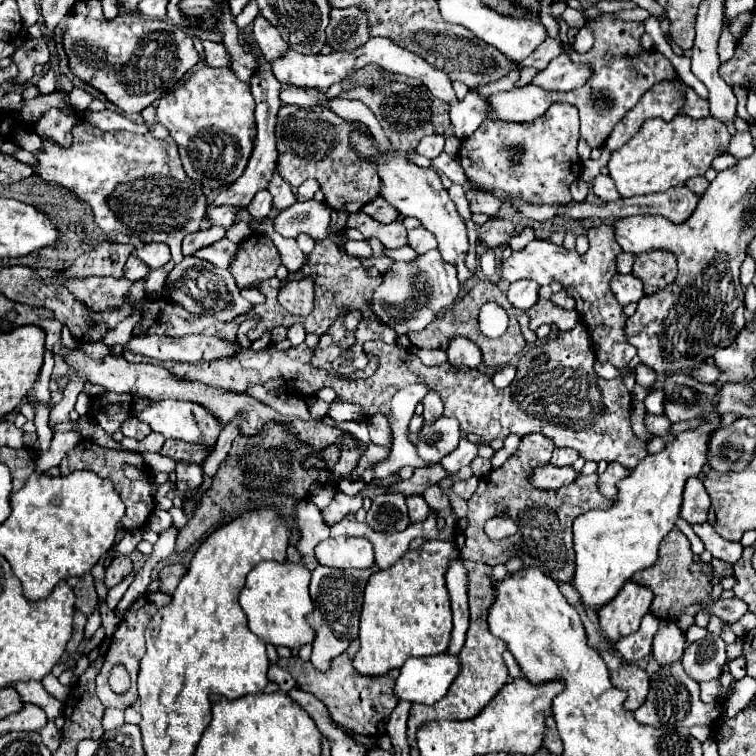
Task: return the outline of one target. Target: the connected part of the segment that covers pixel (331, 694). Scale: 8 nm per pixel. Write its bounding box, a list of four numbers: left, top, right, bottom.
[277,640,399,738]

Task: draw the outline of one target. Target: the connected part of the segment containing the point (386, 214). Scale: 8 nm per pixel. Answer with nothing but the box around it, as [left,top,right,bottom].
[361,196,399,224]

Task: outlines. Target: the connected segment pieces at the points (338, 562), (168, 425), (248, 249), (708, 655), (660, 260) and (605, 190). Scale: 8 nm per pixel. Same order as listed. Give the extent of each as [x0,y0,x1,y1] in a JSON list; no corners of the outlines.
[[315,536,375,568],[135,400,223,448],[231,234,281,288],[681,634,727,682],[633,252,677,294],[593,174,621,202]]

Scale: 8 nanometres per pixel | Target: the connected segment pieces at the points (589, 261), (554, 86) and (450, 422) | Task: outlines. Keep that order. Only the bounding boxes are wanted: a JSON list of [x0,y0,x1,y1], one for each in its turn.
[[501,224,637,370],[531,50,591,92],[415,416,461,462]]

